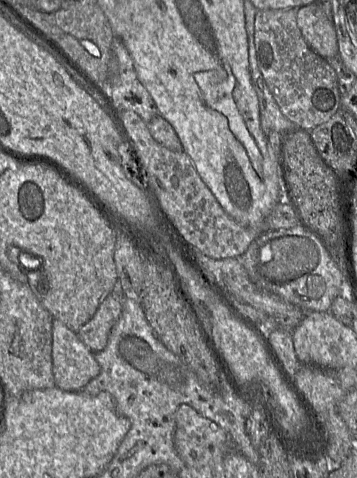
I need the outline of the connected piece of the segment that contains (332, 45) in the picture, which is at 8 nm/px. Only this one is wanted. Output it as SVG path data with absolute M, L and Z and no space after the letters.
M315 3L297 8L297 24L307 45L324 59L339 55L332 19Z

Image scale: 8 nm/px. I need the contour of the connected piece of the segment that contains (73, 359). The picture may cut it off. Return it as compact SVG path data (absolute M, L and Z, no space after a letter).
M57 319L52 321L52 369L56 387L67 392L83 390L101 372L94 353Z

